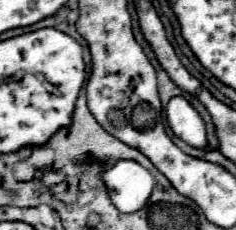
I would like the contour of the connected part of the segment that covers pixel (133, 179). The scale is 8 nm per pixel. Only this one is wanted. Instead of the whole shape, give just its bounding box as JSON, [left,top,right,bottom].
[101,160,155,212]

